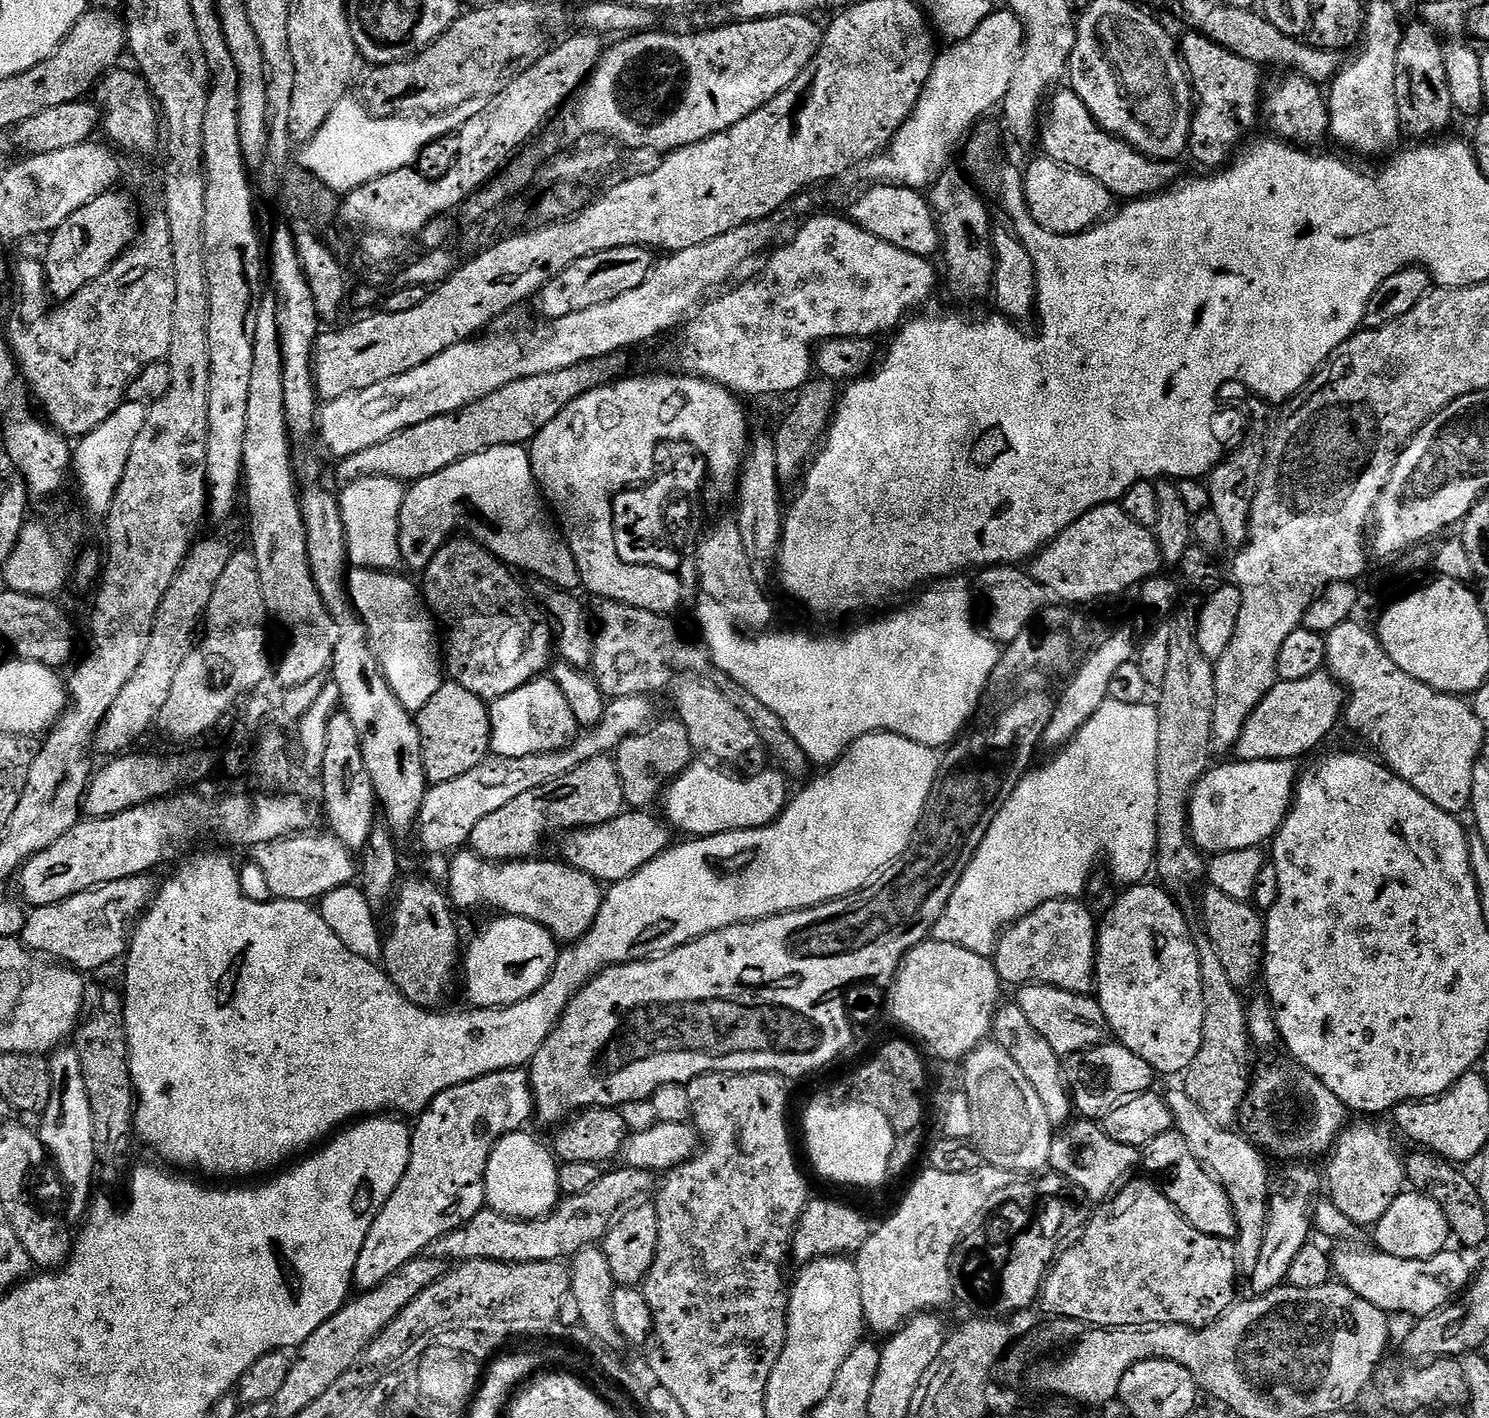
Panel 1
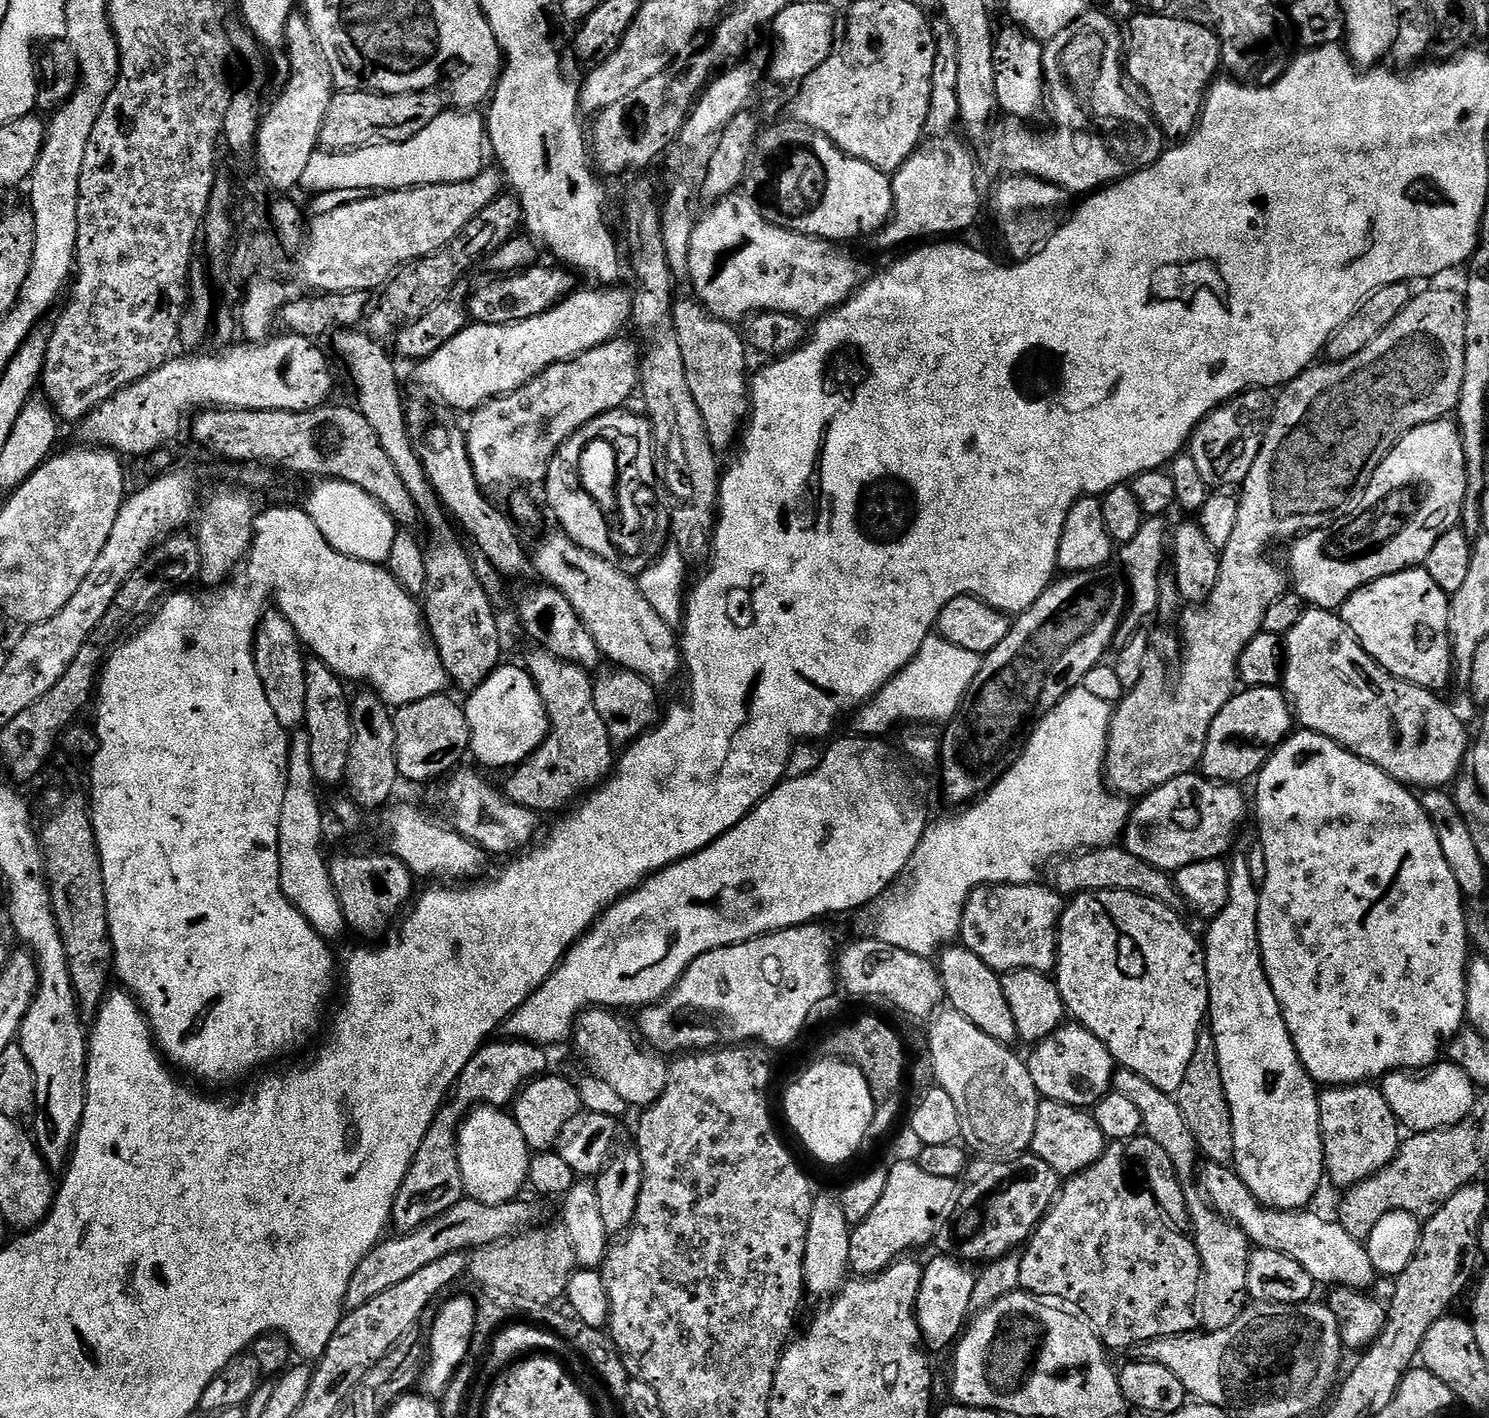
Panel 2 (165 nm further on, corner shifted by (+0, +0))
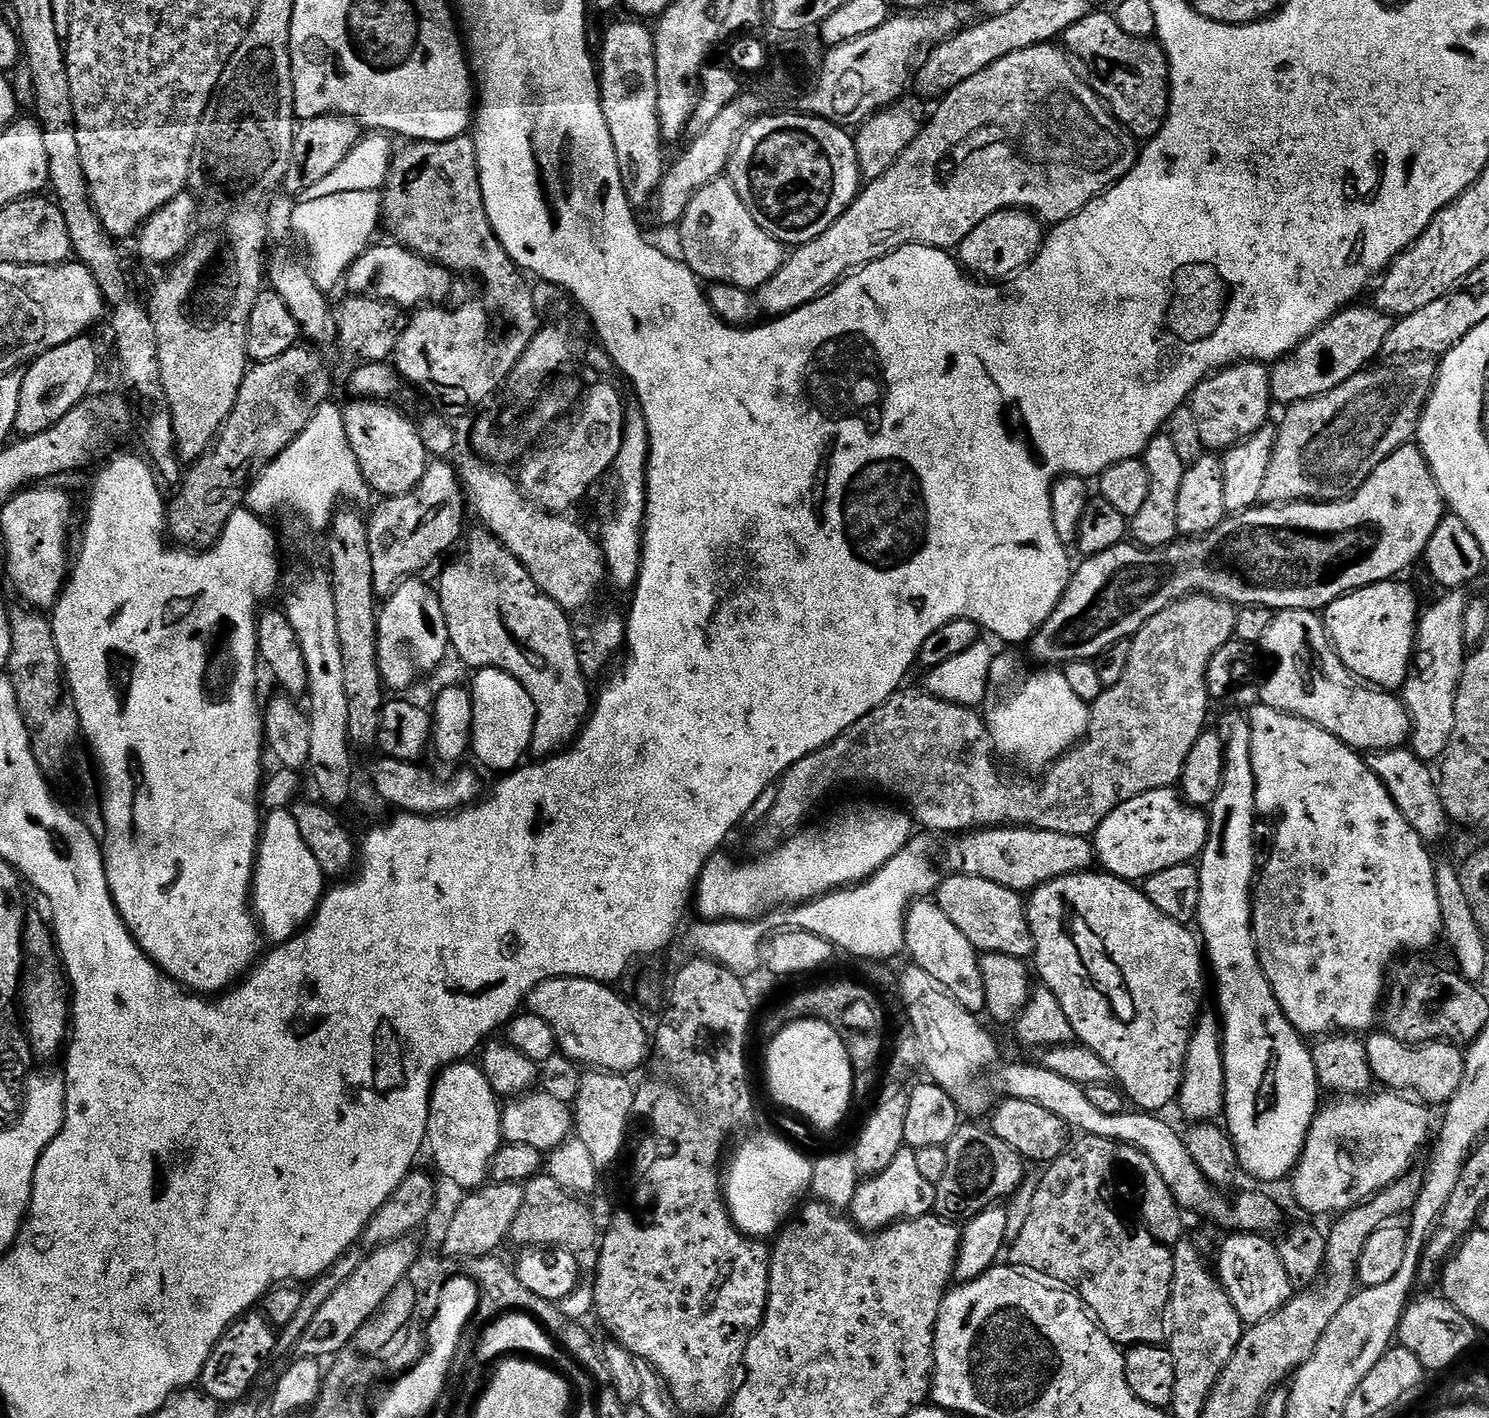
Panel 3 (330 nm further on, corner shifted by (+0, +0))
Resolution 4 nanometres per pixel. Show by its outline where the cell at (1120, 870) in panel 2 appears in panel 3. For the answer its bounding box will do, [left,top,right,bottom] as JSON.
[944,826,1097,894]

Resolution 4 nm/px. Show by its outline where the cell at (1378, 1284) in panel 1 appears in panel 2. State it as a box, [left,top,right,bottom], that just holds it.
[1199,1163,1378,1290]

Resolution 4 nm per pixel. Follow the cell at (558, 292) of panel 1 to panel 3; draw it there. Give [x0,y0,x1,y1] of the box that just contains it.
[346,243,453,310]

